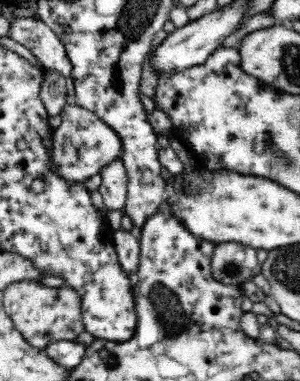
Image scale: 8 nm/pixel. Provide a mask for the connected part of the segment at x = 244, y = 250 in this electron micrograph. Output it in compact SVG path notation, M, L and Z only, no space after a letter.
M234 242L215 243L211 271L217 281L226 285L238 285L249 281L261 265L257 249Z

